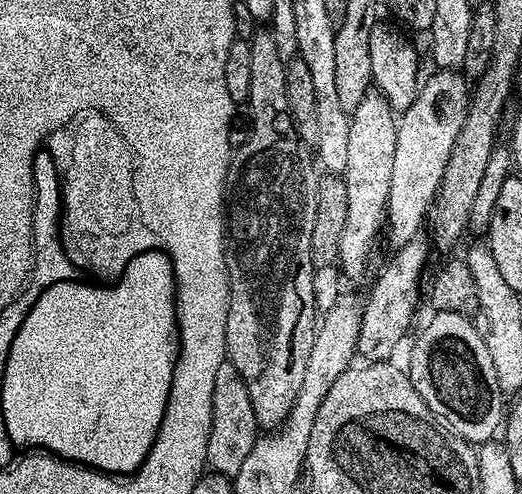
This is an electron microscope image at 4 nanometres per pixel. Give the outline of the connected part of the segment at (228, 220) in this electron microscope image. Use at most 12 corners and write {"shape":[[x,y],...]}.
{"shape":[[254,31],[225,179],[228,363],[291,414],[319,313],[318,173]]}

